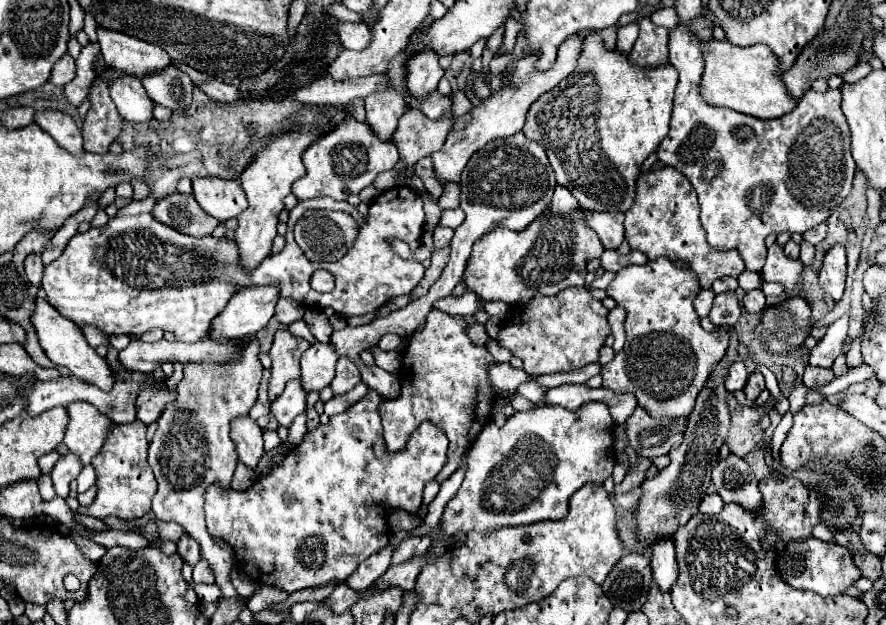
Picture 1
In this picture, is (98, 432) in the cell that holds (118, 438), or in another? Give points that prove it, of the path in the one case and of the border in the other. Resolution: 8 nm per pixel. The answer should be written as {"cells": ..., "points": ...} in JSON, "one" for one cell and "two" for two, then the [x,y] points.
{"cells":"two","points":[[91,464],[92,460],[98,455],[98,452],[100,452],[100,450],[104,447],[104,444],[108,439],[108,434],[112,431],[114,424]]}

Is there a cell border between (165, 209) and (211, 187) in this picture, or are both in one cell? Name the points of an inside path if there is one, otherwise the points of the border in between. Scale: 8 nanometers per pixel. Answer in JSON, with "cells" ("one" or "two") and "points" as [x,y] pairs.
{"cells":"two","points":[[192,193],[194,200],[200,205],[200,208],[220,222]]}

